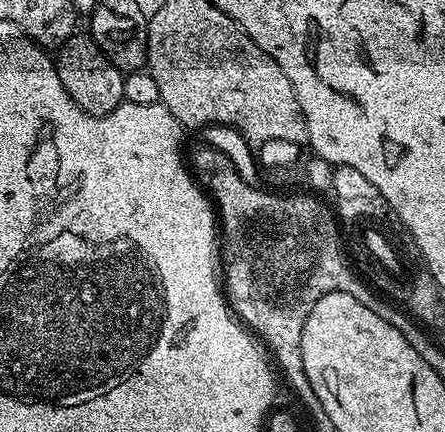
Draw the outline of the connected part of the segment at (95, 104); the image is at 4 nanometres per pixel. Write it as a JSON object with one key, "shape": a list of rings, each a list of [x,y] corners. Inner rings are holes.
{"shape":[[[76,33],[63,42],[54,56],[57,77],[61,77],[61,85],[65,85],[65,93],[80,107],[87,115],[95,119],[113,113],[125,102],[123,98],[124,72],[119,71],[105,57],[105,53],[92,39],[90,34]]]}

